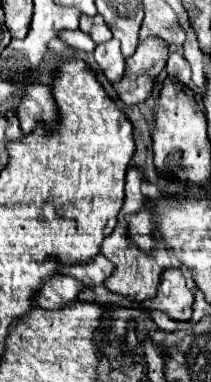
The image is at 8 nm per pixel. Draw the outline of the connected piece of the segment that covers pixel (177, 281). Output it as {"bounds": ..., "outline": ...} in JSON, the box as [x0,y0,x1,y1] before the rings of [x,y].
{"bounds":[143,269,193,321],"outline":[[[167,269],[161,277],[161,285],[155,299],[143,303],[147,311],[163,311],[173,321],[191,321],[193,293],[187,289],[181,269]]]}

